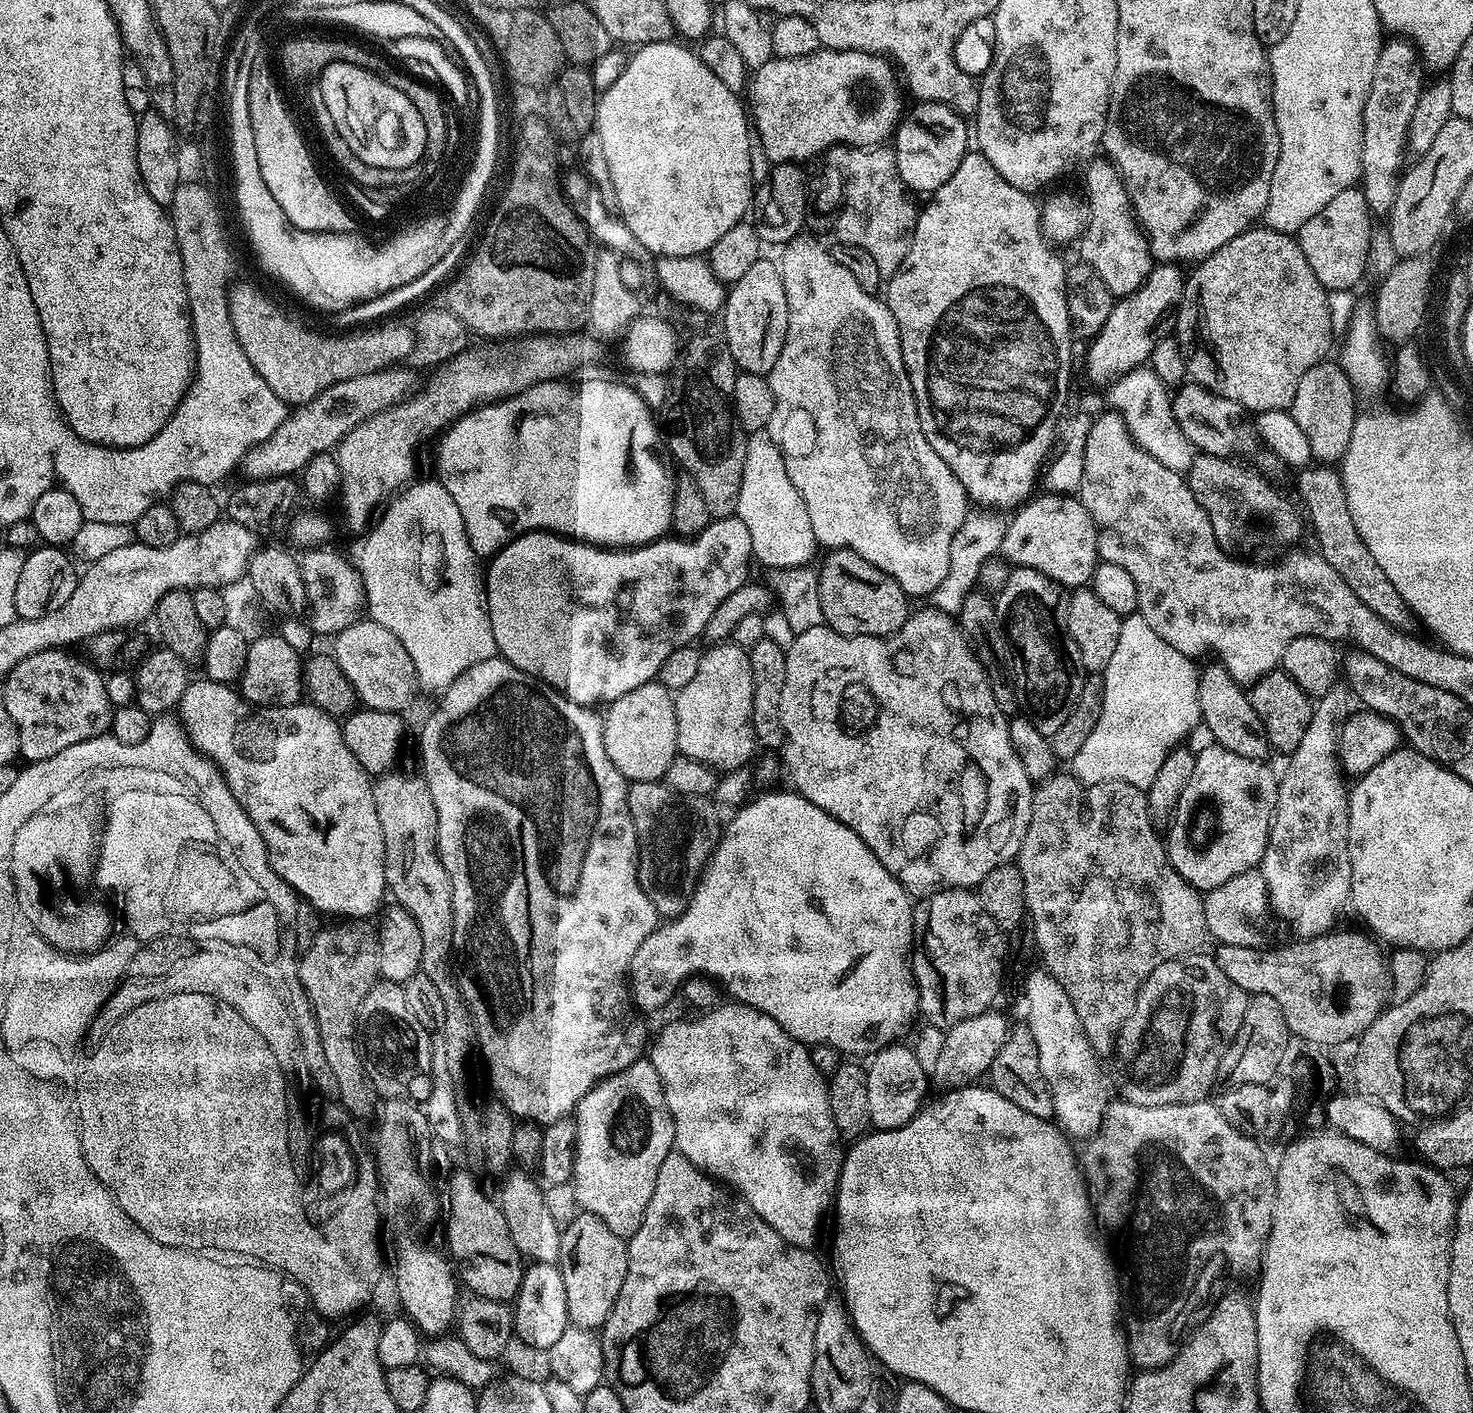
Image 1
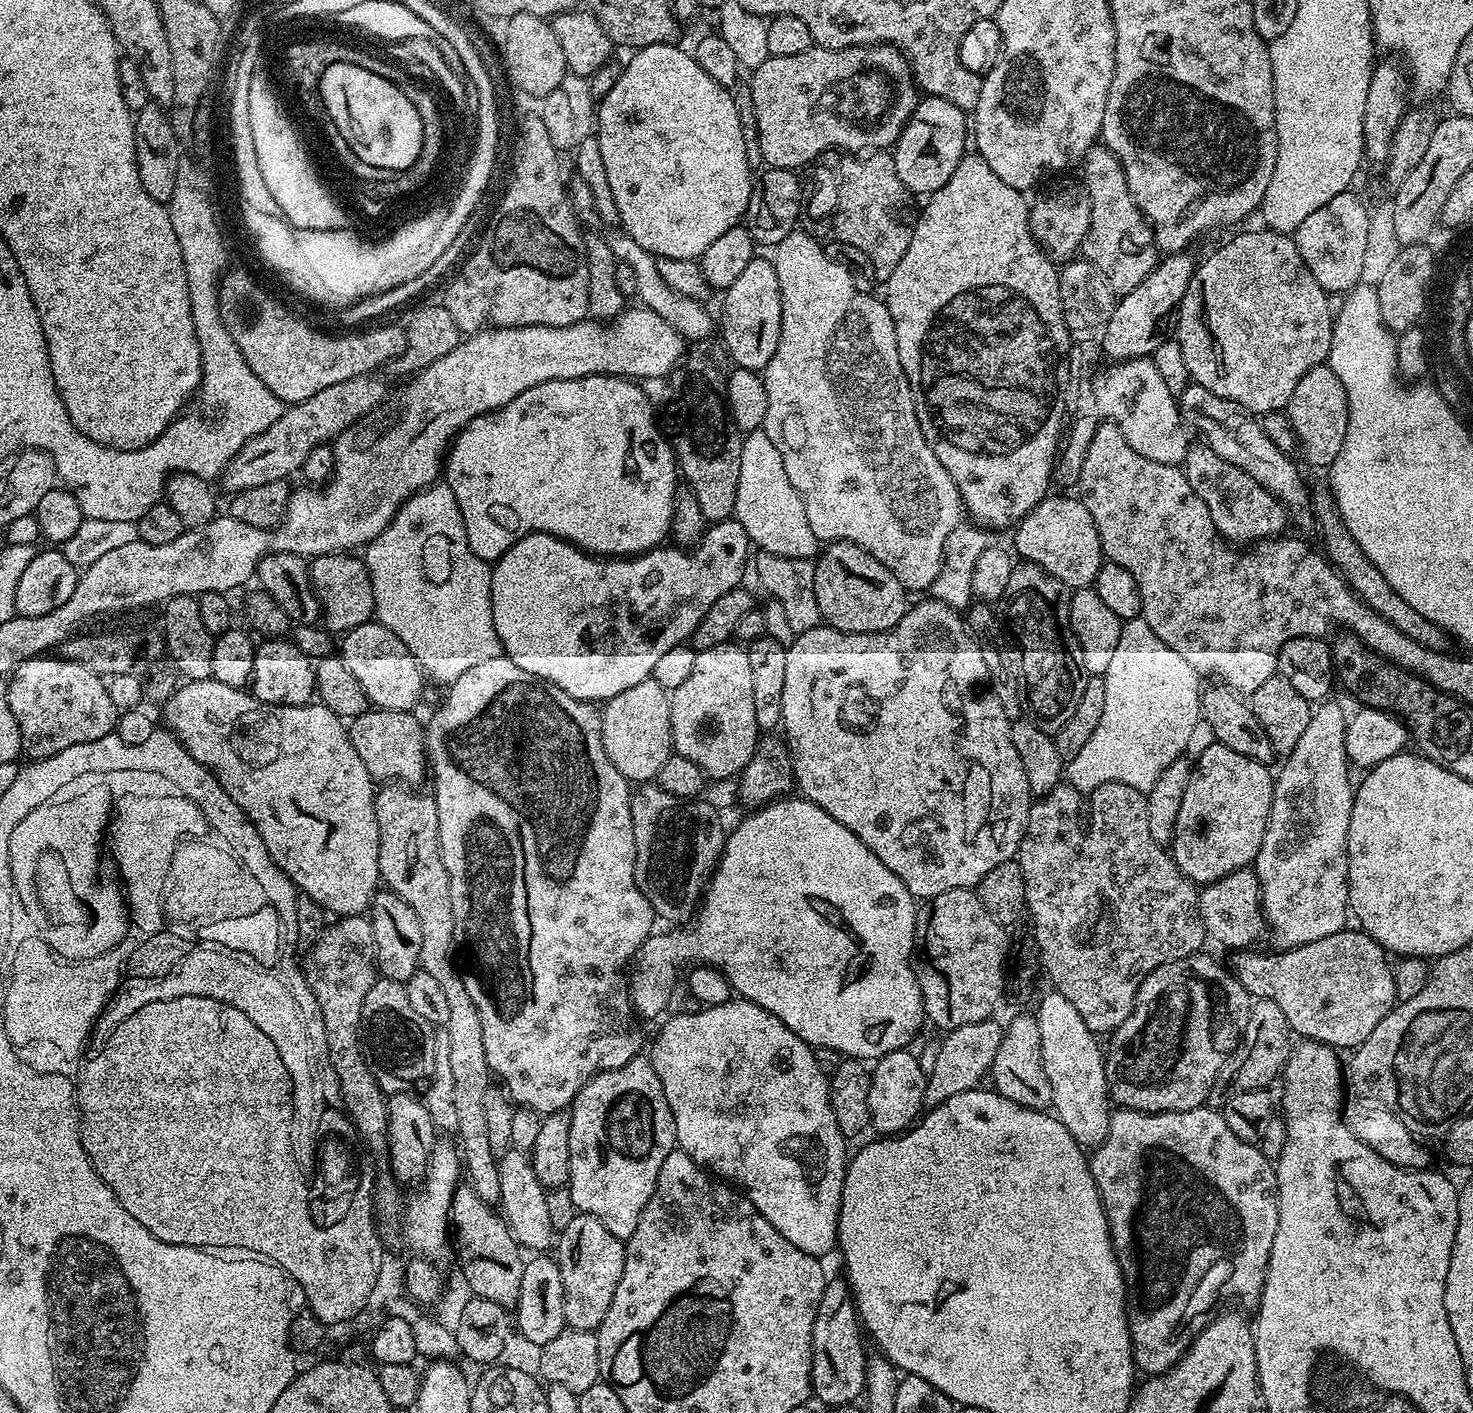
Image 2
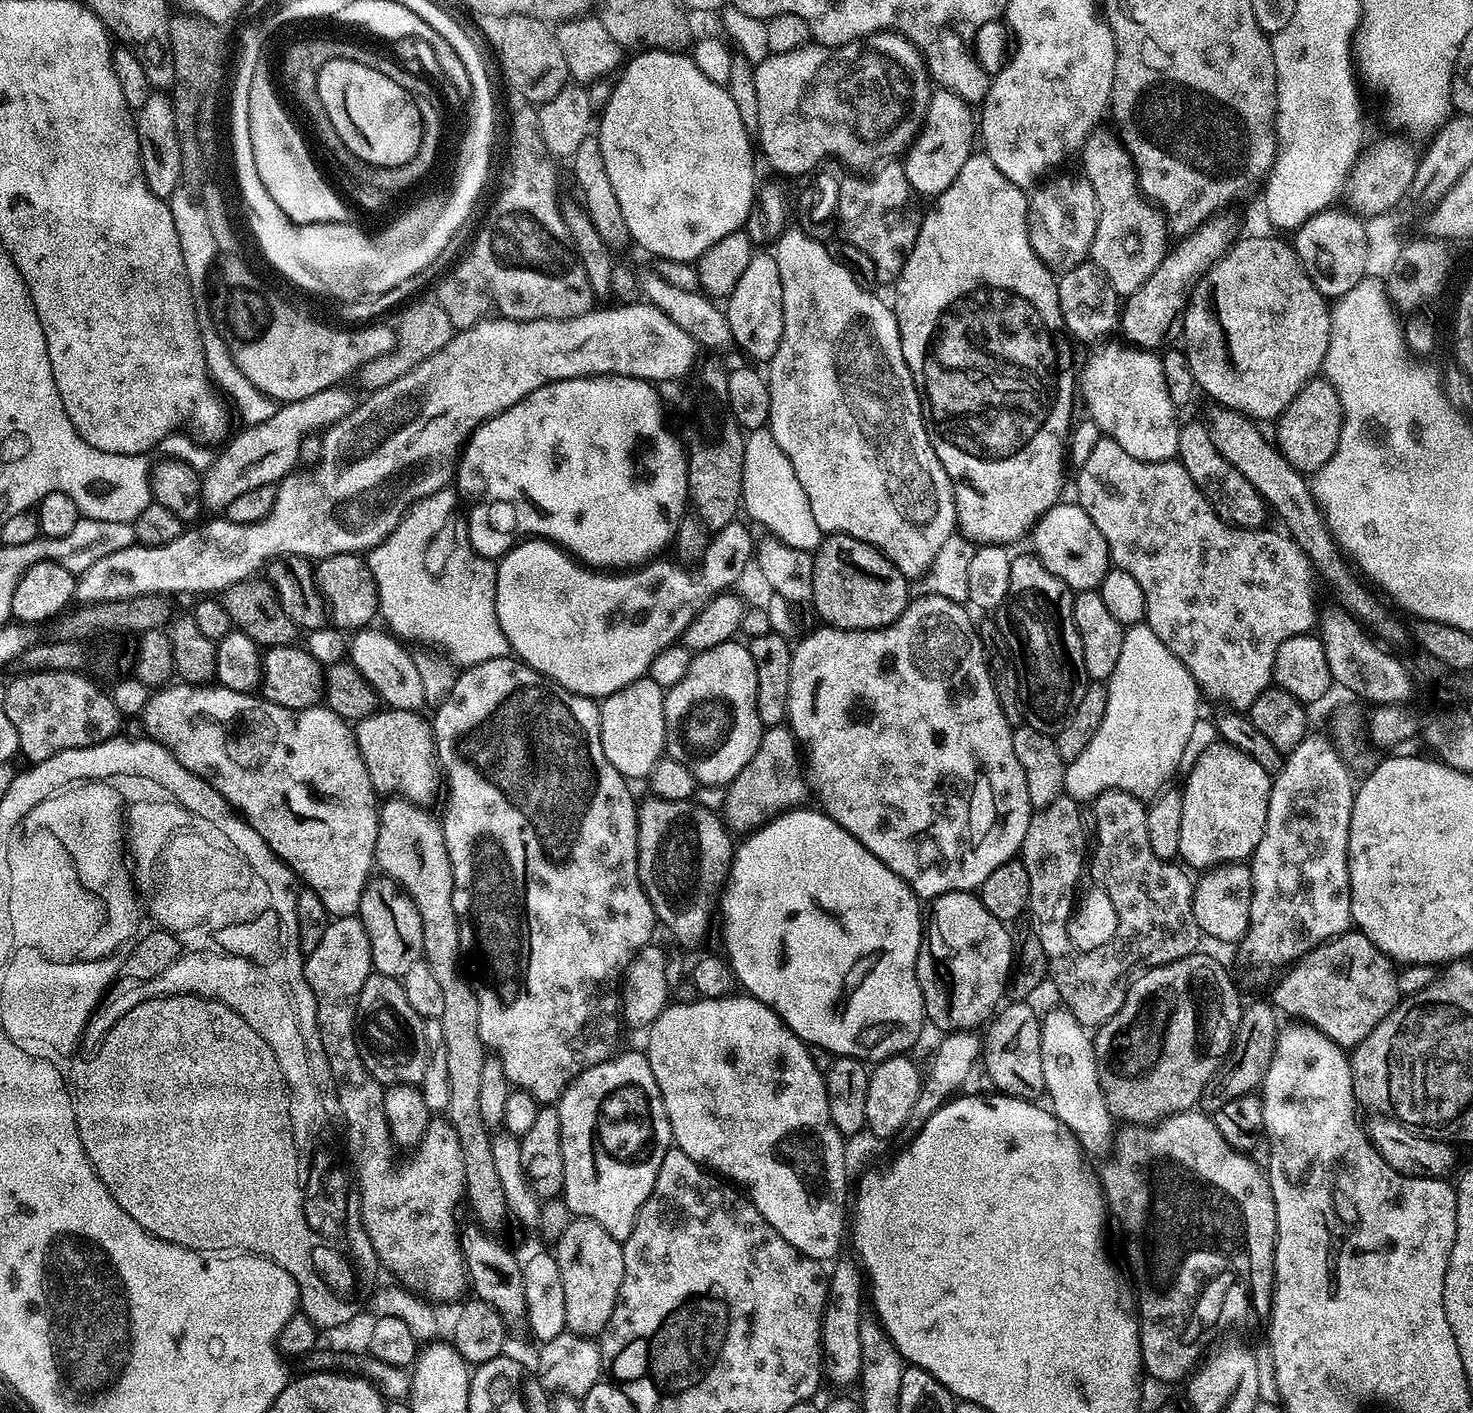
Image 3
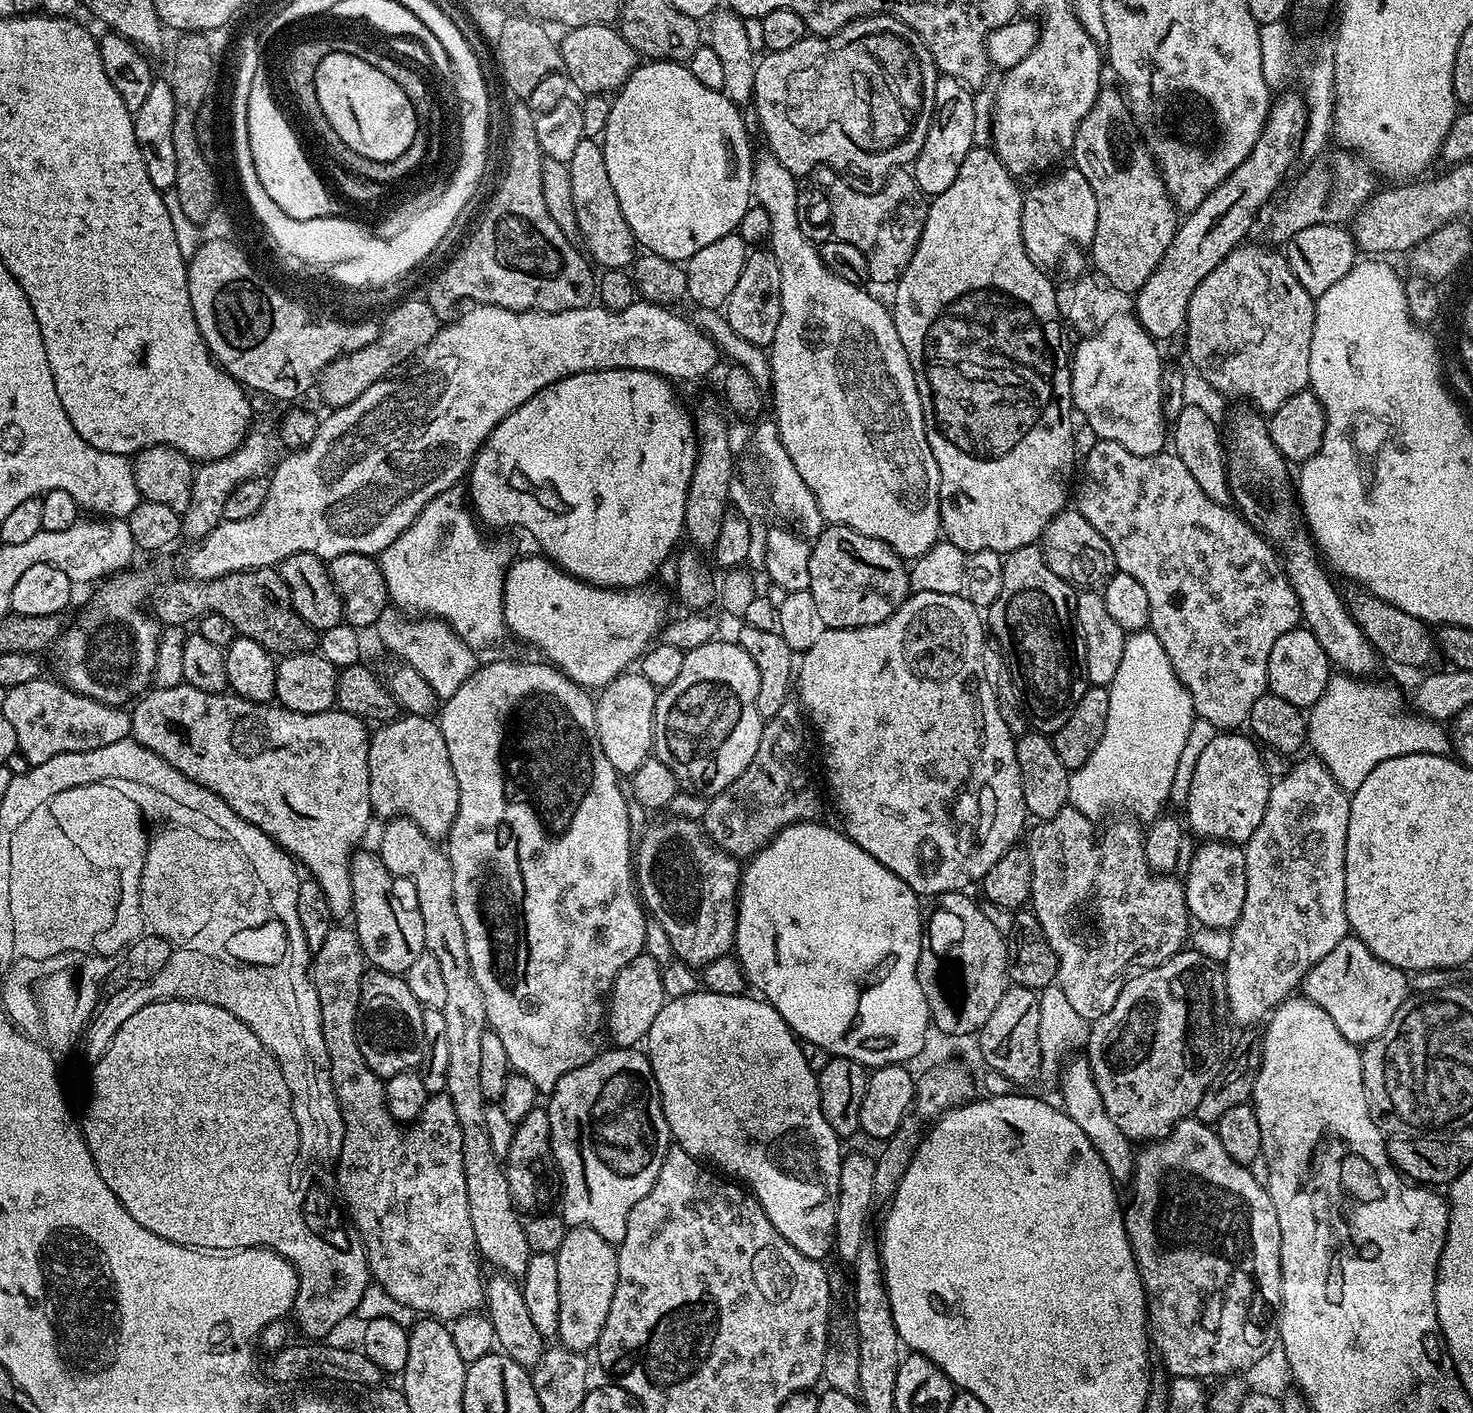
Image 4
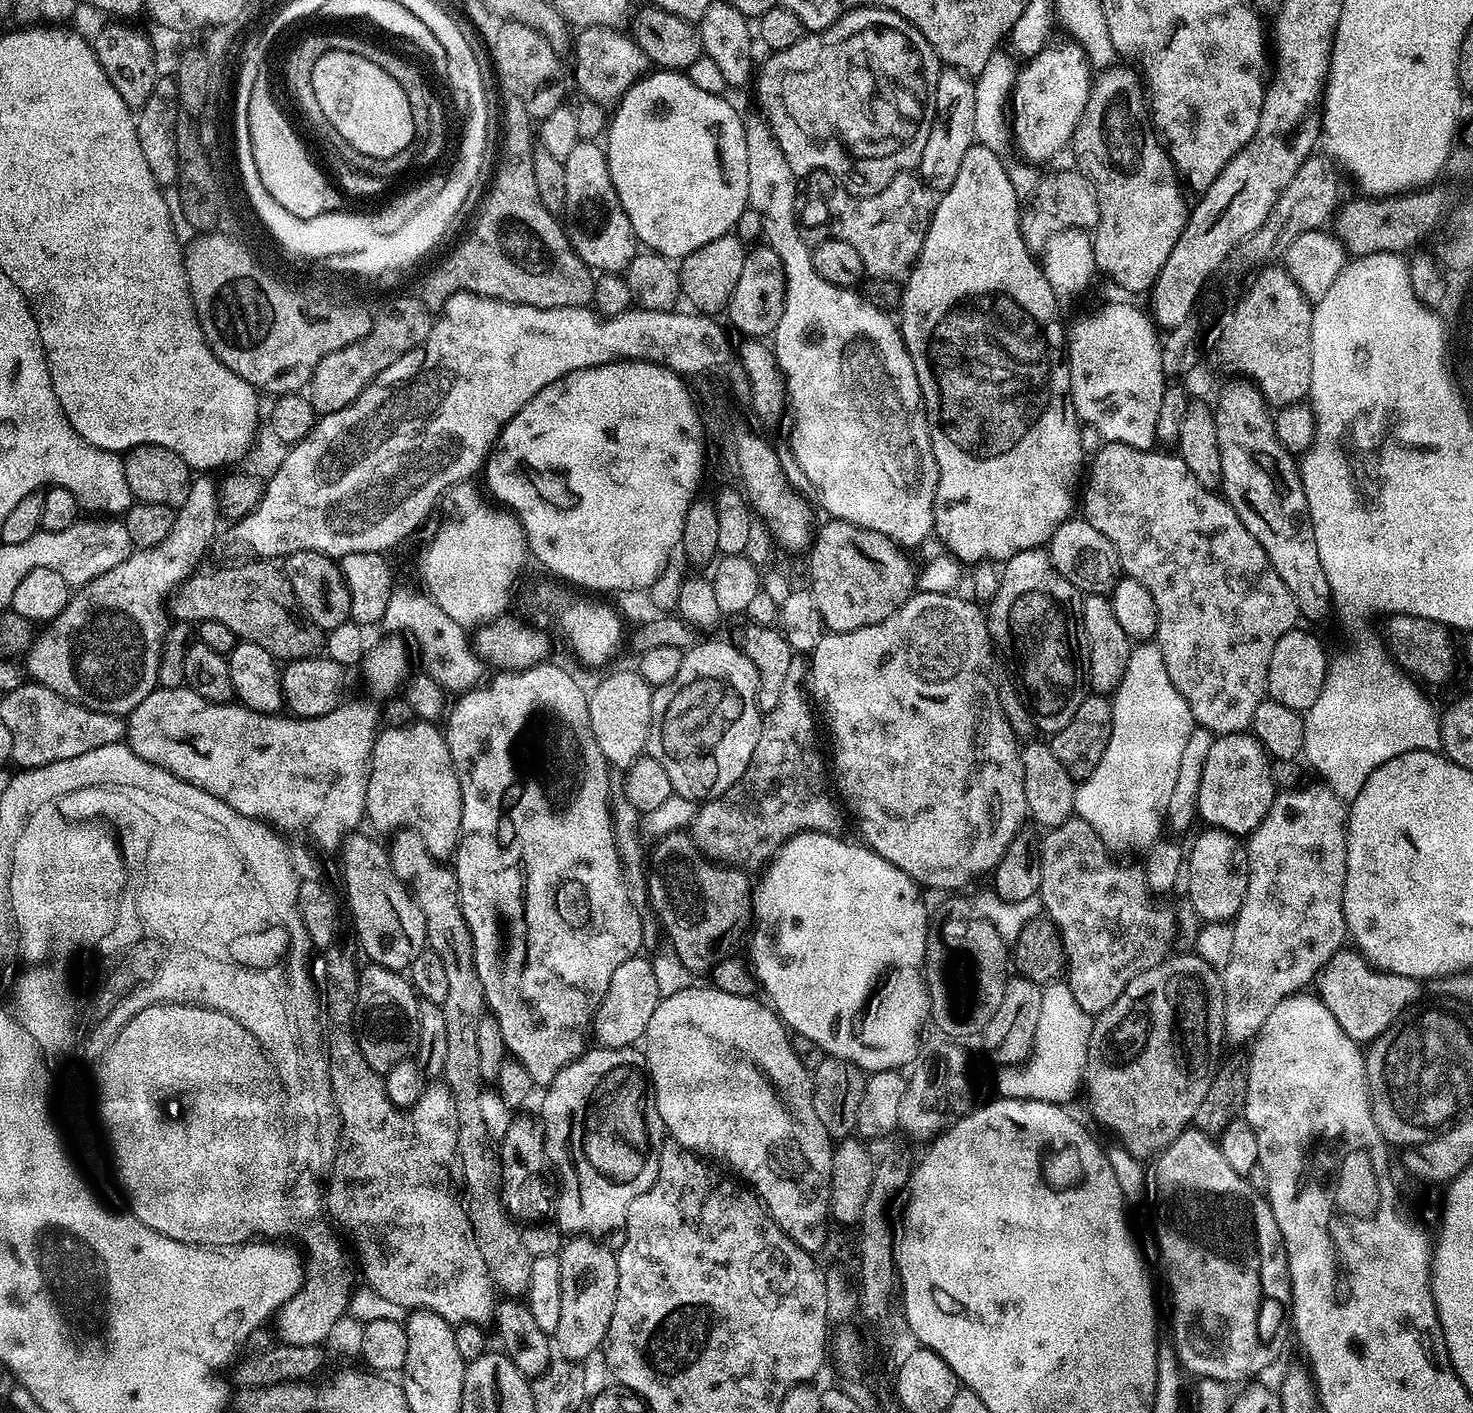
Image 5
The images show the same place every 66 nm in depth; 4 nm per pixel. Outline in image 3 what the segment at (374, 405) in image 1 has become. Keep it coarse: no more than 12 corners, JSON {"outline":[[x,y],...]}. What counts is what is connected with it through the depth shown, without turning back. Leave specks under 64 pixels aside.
{"outline":[[344,386],[281,403],[219,449],[200,481],[220,514],[297,467],[304,435],[346,418]]}

